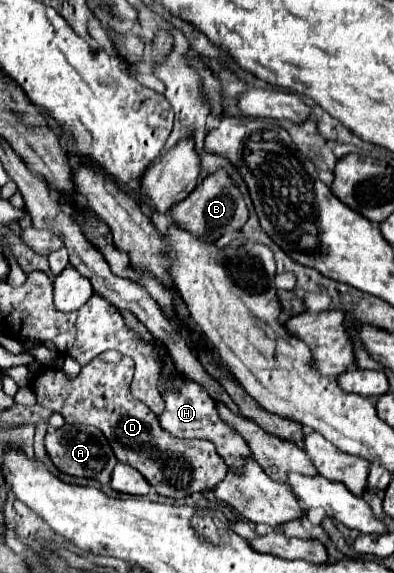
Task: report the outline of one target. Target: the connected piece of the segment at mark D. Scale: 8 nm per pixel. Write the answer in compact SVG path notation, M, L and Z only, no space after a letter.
M108 350L86 364L78 378L68 380L58 368L44 368L32 380L32 390L44 408L60 412L68 424L90 424L104 432L116 458L136 468L152 488L168 498L184 498L206 488L214 488L228 466L210 440L176 438L160 426L158 416L130 392L134 362L120 352Z

